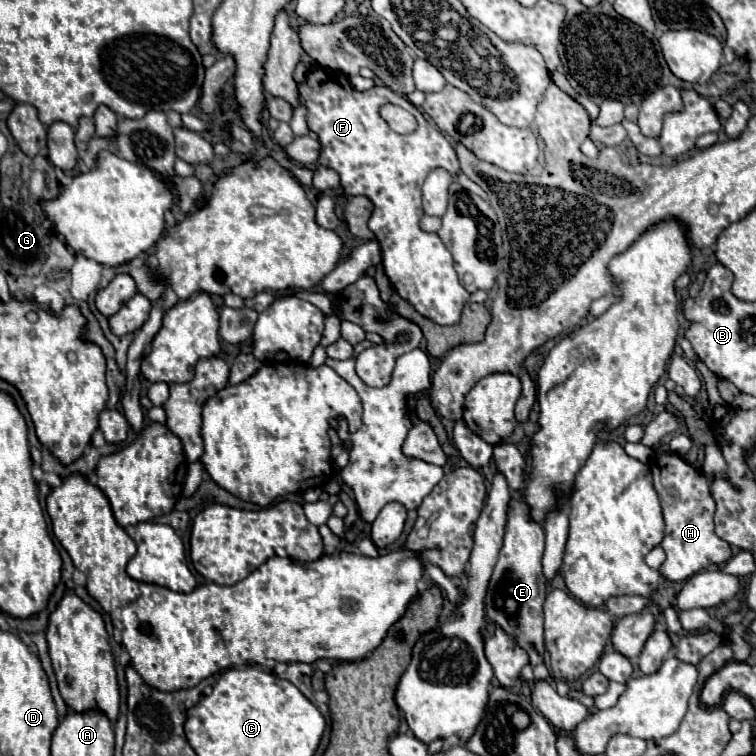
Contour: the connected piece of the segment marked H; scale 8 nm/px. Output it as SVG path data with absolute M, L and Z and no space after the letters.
M668 452L654 462L652 474L654 474L654 490L658 492L658 498L662 502L662 512L666 522L664 540L660 544L666 552L666 560L660 566L660 574L670 582L682 582L712 564L720 566L728 562L732 554L730 544L718 538L714 532L712 518L716 504L710 494L710 480L674 452Z

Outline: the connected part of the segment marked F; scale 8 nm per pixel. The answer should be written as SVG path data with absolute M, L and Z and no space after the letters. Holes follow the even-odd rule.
M312 66L300 84L300 96L308 108L308 130L316 132L324 146L318 162L340 174L344 194L366 196L374 204L368 228L380 242L382 264L394 290L436 324L456 324L470 294L458 282L452 254L438 234L426 234L418 226L424 216L422 184L426 176L436 168L444 168L450 174L456 174L460 168L450 142L436 126L426 122L422 112L412 106L406 96L386 86L360 92L348 82L348 76L338 70ZM384 104L396 104L408 110L418 120L418 128L412 134L394 132L380 116Z

